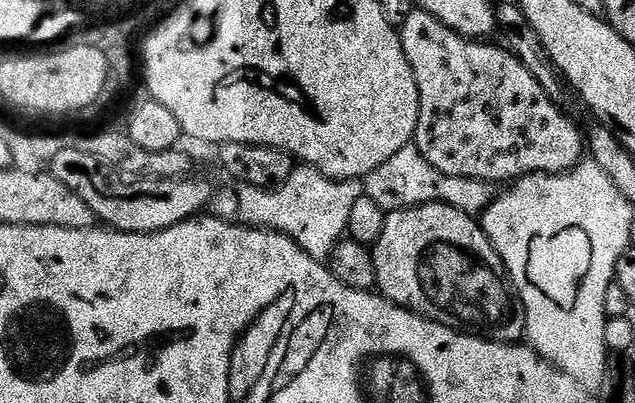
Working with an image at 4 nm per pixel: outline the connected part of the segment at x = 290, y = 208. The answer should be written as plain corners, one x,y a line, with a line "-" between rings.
299,165
274,190
265,190
255,186
239,185
238,215
239,223
256,226
259,230
275,230
291,238
308,256
319,260
329,259
336,244
347,237
348,215
356,200
364,196
364,186
361,181
338,182
335,178
324,176
311,166

